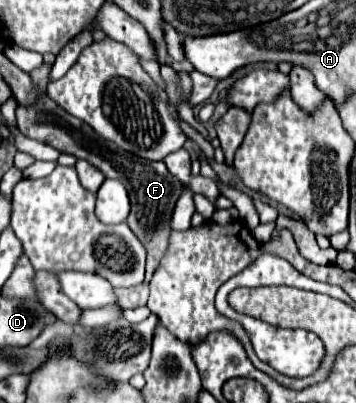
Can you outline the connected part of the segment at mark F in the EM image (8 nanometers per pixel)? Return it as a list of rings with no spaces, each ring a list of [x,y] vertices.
[[[45,62],[39,68],[35,68],[33,72],[29,72],[31,80],[39,88],[39,96],[37,96],[37,102],[33,102],[31,106],[21,106],[21,104],[17,106],[17,128],[27,138],[45,142],[59,152],[67,152],[67,154],[73,154],[75,158],[85,158],[85,160],[93,162],[93,166],[97,166],[105,174],[105,178],[117,178],[119,182],[125,182],[125,188],[129,190],[129,198],[131,198],[131,214],[127,218],[127,224],[133,230],[133,234],[137,234],[137,238],[141,238],[141,244],[147,250],[145,284],[149,284],[153,272],[157,270],[157,266],[161,264],[161,260],[167,252],[169,234],[173,232],[171,216],[173,216],[175,204],[177,204],[179,196],[183,194],[185,186],[181,180],[177,180],[173,174],[169,174],[169,170],[163,162],[143,160],[135,154],[125,152],[117,144],[101,138],[87,122],[71,116],[61,106],[57,106],[47,96],[49,74],[51,74],[51,64],[45,64]]]

